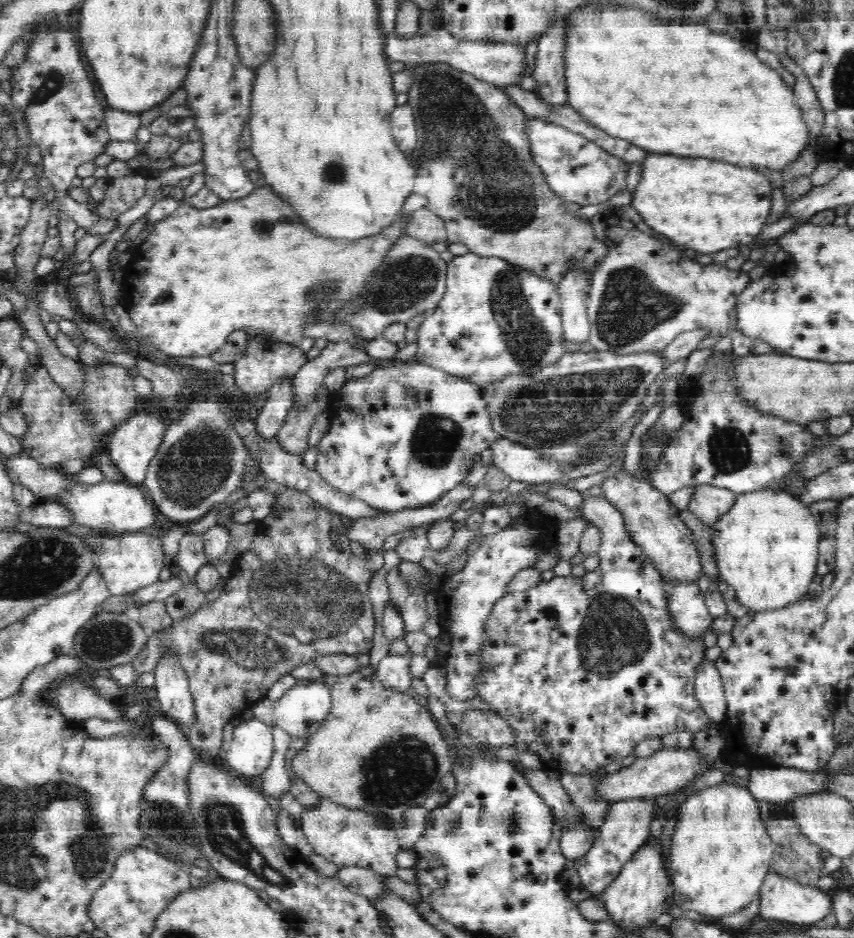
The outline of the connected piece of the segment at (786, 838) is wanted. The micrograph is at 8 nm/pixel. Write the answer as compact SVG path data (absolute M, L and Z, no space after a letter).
M794 816L790 818L774 818L765 822L766 830L774 845L774 854L770 864L770 872L779 876L796 880L799 884L818 887L821 880L825 860L820 857L823 848L814 844L808 837L800 833Z

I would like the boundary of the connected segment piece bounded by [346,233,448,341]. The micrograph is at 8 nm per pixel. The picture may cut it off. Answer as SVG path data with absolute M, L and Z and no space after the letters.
M408 234L400 235L385 252L380 266L372 272L360 294L350 298L354 307L346 325L357 340L374 340L393 322L407 323L420 312L439 308L447 290L447 266L438 251L423 240Z

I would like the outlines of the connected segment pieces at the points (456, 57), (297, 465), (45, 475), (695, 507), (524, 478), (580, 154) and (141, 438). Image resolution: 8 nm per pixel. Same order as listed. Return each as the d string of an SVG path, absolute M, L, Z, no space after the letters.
M443 27L409 38L401 38L394 34L392 37L386 37L384 44L388 62L403 62L407 67L420 62L446 62L458 70L463 70L493 85L518 85L519 80L524 76L522 66L524 66L526 47L510 43L460 41Z
M239 422L235 426L236 432L239 432L240 438L243 439L244 445L252 452L260 464L260 469L263 474L269 480L275 480L282 487L292 487L299 491L302 491L310 498L313 498L318 504L330 510L337 512L339 515L344 514L349 517L350 520L354 519L366 519L377 518L382 514L380 509L374 509L370 505L366 505L364 501L359 498L351 497L349 494L336 490L333 486L330 486L323 478L322 475L315 469L311 470L307 468L302 460L302 456L286 453L275 437L263 438L258 435L256 426L252 422Z
M23 452L18 456L7 457L5 466L12 484L28 487L40 501L53 500L72 481L80 483L76 474L45 468Z
M698 485L687 508L709 528L735 504L736 493L712 485Z
M496 438L492 443L490 449L494 465L512 480L536 485L554 484L564 478L563 467L552 461L544 461L538 457L536 450L502 438Z
M528 117L526 133L531 141L533 159L543 171L543 177L560 197L580 206L602 204L627 188L626 176L630 164L600 148L595 142L562 126Z
M142 410L112 430L107 438L107 450L112 463L120 469L126 482L144 488L148 468L160 449L162 436L167 432L166 420L156 410Z

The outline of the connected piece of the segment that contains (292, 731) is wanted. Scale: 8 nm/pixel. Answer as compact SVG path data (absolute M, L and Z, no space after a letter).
M299 682L273 705L275 725L290 736L308 738L328 718L332 710L332 697L323 682Z

